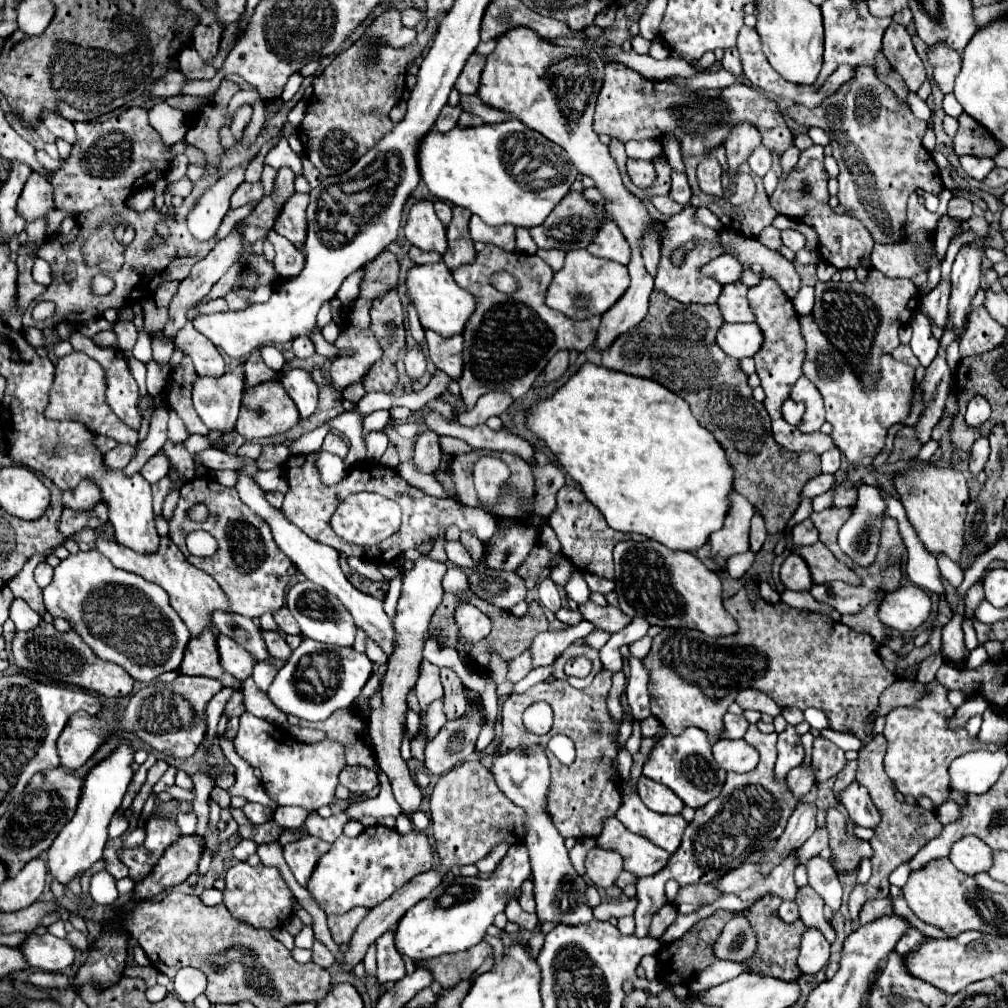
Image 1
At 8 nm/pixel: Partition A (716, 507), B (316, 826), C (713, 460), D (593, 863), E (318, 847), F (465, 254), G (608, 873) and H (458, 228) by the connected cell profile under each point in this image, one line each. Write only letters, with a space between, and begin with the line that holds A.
A C
B
D G
E
F H

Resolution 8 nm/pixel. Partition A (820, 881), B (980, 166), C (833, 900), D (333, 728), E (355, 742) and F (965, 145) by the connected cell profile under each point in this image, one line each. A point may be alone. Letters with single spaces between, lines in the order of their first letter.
A C
B
D E
F

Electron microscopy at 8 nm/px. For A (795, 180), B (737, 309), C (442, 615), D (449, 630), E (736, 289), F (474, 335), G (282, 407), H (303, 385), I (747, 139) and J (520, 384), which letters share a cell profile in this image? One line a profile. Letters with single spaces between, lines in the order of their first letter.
A
B E
C D
F J
G
H
I

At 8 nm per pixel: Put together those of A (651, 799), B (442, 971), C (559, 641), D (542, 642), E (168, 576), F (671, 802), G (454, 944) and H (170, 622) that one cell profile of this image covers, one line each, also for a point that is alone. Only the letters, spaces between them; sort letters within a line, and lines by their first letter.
A F
B
C D
E
G
H

